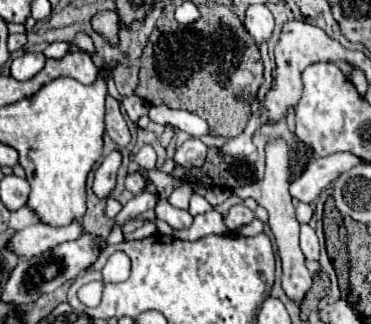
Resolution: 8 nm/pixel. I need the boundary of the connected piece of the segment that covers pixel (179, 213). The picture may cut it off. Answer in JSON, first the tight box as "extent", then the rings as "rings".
{"extent":[156,198,192,228],"rings":[[[164,198],[156,204],[156,216],[164,222],[168,222],[172,228],[188,228],[192,224],[192,216],[188,210],[180,210],[180,208],[174,208],[170,206]]]}

